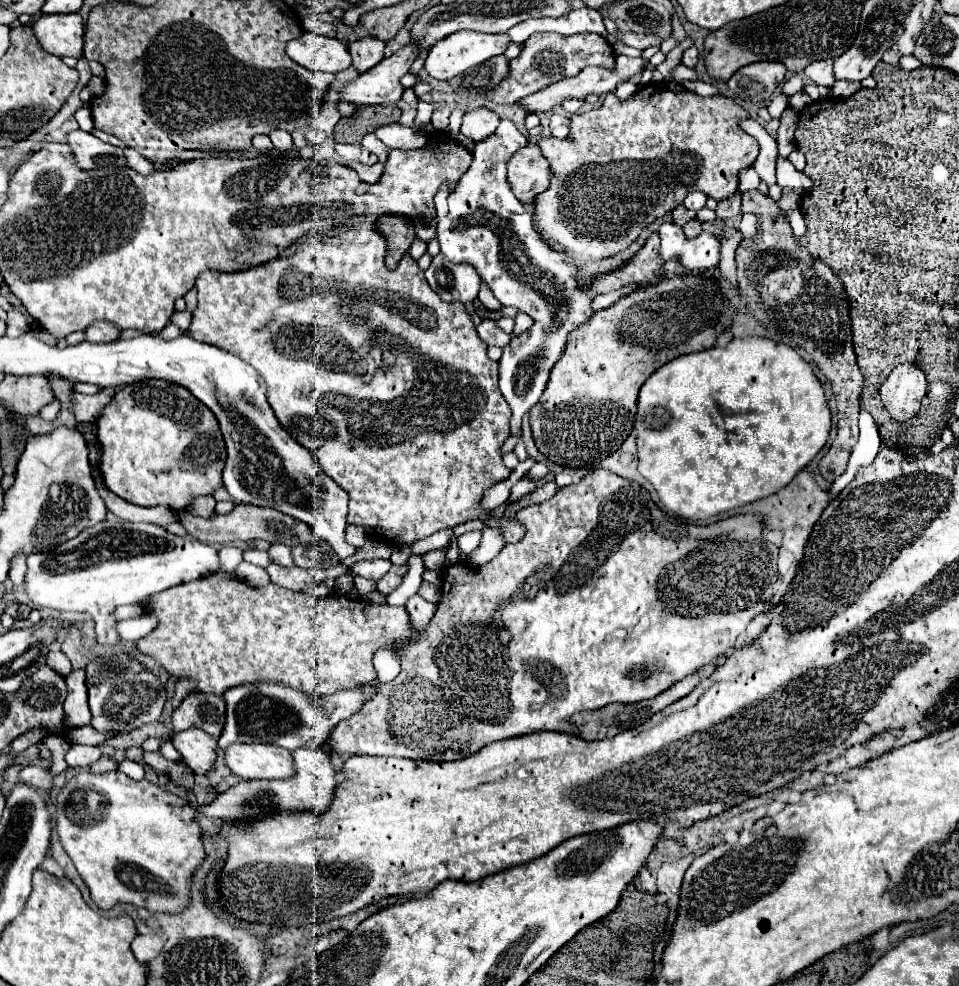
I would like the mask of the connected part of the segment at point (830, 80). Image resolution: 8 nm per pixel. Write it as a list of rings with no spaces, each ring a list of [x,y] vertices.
[[[816,60],[816,62],[810,62],[806,68],[804,68],[804,74],[814,82],[814,84],[820,84],[820,86],[826,86],[826,88],[832,88],[834,84],[834,74],[832,74],[832,60]]]

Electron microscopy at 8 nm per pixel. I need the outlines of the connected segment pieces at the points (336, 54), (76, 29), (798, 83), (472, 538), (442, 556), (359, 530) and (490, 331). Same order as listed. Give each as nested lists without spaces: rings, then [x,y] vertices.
[[[304,32],[300,38],[290,40],[286,46],[288,56],[316,72],[340,72],[352,64],[348,46],[336,38],[320,36],[314,32]]]
[[[80,14],[40,16],[32,24],[42,48],[54,56],[82,58],[84,24]]]
[[[794,74],[794,76],[790,76],[786,82],[784,82],[784,86],[782,86],[782,92],[786,92],[786,94],[796,94],[796,92],[800,92],[802,90],[802,76],[800,74]]]
[[[472,530],[472,532],[462,534],[462,536],[458,538],[460,552],[462,552],[462,554],[470,554],[474,548],[478,548],[478,544],[480,544],[480,536],[482,536],[480,530]]]
[[[430,550],[424,554],[424,564],[426,568],[434,570],[444,570],[446,568],[446,552],[444,550]]]
[[[356,524],[348,526],[348,530],[346,530],[346,542],[350,542],[356,548],[360,548],[360,546],[366,544],[366,540],[368,540],[368,534],[366,534],[366,530],[362,526],[356,526]]]
[[[482,320],[476,326],[478,336],[488,344],[488,346],[500,346],[504,348],[510,342],[510,334],[506,334],[504,330],[498,328],[498,324],[494,320]]]

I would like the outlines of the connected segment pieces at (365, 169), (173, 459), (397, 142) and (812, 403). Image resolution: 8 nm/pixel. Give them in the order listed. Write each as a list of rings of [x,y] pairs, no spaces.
[[[352,162],[350,166],[358,172],[358,176],[360,176],[364,182],[378,182],[378,180],[380,180],[380,174],[382,174],[382,170],[384,170],[384,166],[382,166],[380,162],[376,162],[376,164],[372,164],[372,166],[366,166],[366,164],[360,164],[360,162]]]
[[[144,380],[120,388],[98,418],[102,478],[108,490],[138,506],[182,510],[194,496],[212,494],[222,484],[226,446],[214,414],[186,388],[164,380]]]
[[[392,122],[388,126],[378,126],[374,134],[388,148],[404,148],[404,150],[410,148],[410,150],[416,150],[416,146],[424,146],[426,144],[426,136],[422,132],[416,132],[414,128],[402,126],[398,122]]]
[[[758,336],[734,338],[726,346],[714,346],[710,350],[686,354],[686,356],[672,360],[672,362],[664,364],[662,368],[658,368],[642,384],[640,394],[638,394],[638,412],[636,412],[636,420],[634,420],[634,430],[638,430],[638,436],[636,436],[638,472],[656,488],[658,498],[666,506],[666,512],[670,512],[676,518],[690,520],[690,522],[706,520],[706,518],[712,518],[716,514],[724,514],[724,512],[734,510],[738,506],[750,504],[754,500],[766,498],[766,496],[774,494],[776,490],[784,488],[800,470],[804,470],[814,460],[814,456],[826,444],[828,432],[830,432],[830,418],[832,416],[830,416],[830,408],[828,408],[828,402],[824,396],[822,384],[814,376],[810,364],[806,364],[796,350],[792,350],[786,344],[778,344],[770,338],[758,338]]]

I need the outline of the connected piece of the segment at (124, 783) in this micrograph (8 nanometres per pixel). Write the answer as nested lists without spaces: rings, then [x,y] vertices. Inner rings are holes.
[[[120,770],[104,774],[78,772],[56,798],[56,830],[98,908],[112,908],[118,902],[170,914],[186,908],[190,876],[204,858],[204,846],[198,814],[184,798],[148,780],[136,782]]]

